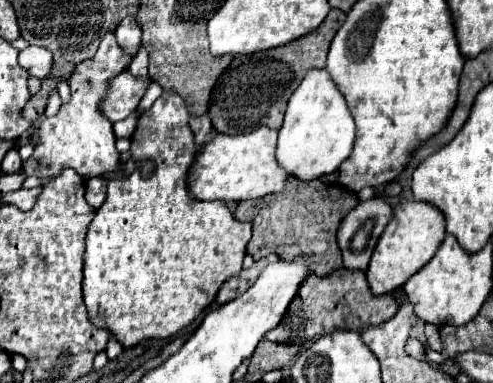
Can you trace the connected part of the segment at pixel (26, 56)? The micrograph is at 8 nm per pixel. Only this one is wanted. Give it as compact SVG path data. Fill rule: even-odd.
M28 47L20 51L20 67L26 69L32 77L38 77L40 81L48 77L52 69L52 53L44 47Z

